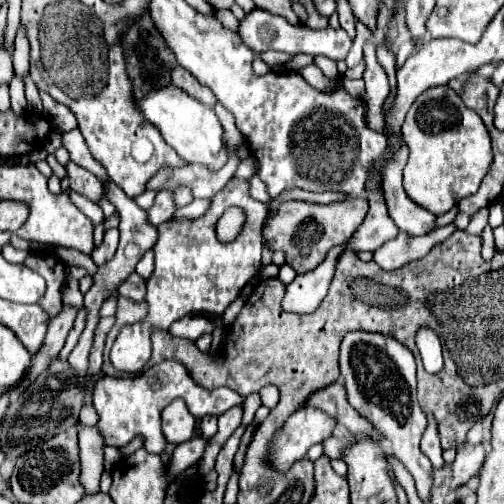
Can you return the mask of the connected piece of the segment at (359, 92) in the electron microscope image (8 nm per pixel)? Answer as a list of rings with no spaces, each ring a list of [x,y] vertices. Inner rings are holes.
[[[344,79],[344,89],[352,95],[352,97],[362,97],[364,95],[364,81],[358,79],[358,81],[352,81],[352,79]]]

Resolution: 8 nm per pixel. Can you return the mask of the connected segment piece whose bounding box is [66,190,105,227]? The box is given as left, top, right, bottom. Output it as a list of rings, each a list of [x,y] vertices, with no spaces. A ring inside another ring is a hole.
[[[67,190],[66,193],[69,193],[68,195],[76,207],[91,219],[94,227],[104,222],[104,214],[96,203],[72,190]]]

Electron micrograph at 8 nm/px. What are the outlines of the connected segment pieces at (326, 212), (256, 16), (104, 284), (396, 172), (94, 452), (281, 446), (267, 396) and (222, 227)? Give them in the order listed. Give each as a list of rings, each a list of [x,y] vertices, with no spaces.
[[[350,197],[344,201],[336,201],[330,205],[316,205],[304,201],[288,201],[282,203],[274,217],[266,217],[264,221],[264,241],[272,251],[284,251],[286,263],[294,267],[298,273],[306,273],[314,269],[320,261],[324,261],[328,249],[332,245],[342,245],[350,239],[356,227],[368,213],[368,199],[366,197]]]
[[[260,7],[246,13],[246,17],[238,23],[238,35],[244,41],[244,45],[248,45],[254,53],[264,53],[268,49],[274,49],[274,51],[286,51],[286,53],[326,55],[326,57],[338,61],[338,59],[344,59],[348,49],[352,47],[352,41],[344,29],[330,29],[328,27],[322,31],[314,31],[308,27],[296,27],[296,25],[290,25],[284,17],[272,15]]]
[[[110,185],[108,187],[108,191],[106,191],[106,195],[108,195],[108,199],[114,203],[114,207],[118,209],[118,213],[120,213],[120,245],[118,245],[118,251],[116,251],[116,255],[114,255],[114,259],[110,261],[110,263],[106,263],[104,267],[100,267],[98,269],[98,273],[94,275],[94,285],[90,287],[90,291],[84,295],[84,307],[88,309],[88,321],[86,321],[86,329],[84,329],[84,333],[80,335],[80,341],[78,341],[78,345],[76,345],[76,349],[70,353],[70,357],[68,357],[68,363],[74,367],[74,373],[82,379],[84,375],[86,375],[86,367],[88,367],[88,353],[90,353],[90,347],[92,347],[92,335],[94,335],[94,327],[96,327],[96,323],[98,323],[98,309],[100,309],[100,305],[104,303],[104,297],[108,297],[110,293],[114,293],[116,291],[116,287],[130,275],[130,273],[134,273],[134,269],[136,269],[136,263],[138,263],[138,259],[156,243],[156,239],[158,239],[158,231],[156,231],[156,227],[154,225],[148,225],[148,215],[146,215],[146,211],[142,209],[142,207],[138,207],[136,203],[134,203],[134,199],[130,199],[130,197],[126,197],[124,193],[122,193],[122,189],[118,189],[116,185]]]
[[[396,135],[398,139],[398,151],[394,157],[384,165],[384,177],[382,177],[382,187],[386,193],[386,205],[388,213],[398,225],[400,231],[406,231],[410,235],[426,235],[434,229],[434,215],[416,205],[404,191],[402,187],[402,169],[408,161],[408,147],[404,145],[402,135]]]
[[[78,427],[78,439],[80,439],[80,485],[84,485],[84,495],[96,493],[100,475],[104,471],[102,465],[102,437],[96,427]]]
[[[316,407],[296,411],[272,441],[272,465],[276,469],[290,469],[290,465],[304,457],[314,443],[328,439],[334,427],[336,419]]]
[[[266,385],[264,389],[260,389],[260,397],[262,397],[262,403],[264,403],[268,409],[274,409],[274,407],[278,405],[280,391],[278,391],[274,385]]]
[[[232,207],[230,211],[226,211],[226,213],[218,219],[218,233],[216,233],[216,235],[218,235],[220,241],[224,241],[224,243],[226,243],[226,241],[232,241],[232,239],[238,235],[242,223],[244,223],[244,211]]]

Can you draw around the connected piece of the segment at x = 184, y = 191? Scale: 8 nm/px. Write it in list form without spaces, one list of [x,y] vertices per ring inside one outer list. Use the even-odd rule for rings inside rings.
[[[179,186],[174,191],[174,202],[178,208],[189,204],[193,200],[191,189],[187,186]]]

